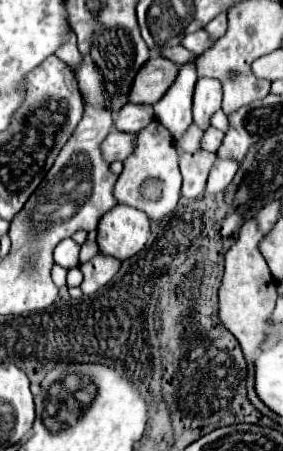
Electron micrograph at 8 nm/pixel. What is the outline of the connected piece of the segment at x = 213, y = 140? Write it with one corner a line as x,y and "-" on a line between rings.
210,125
208,129
204,129
204,135
200,139
200,147
206,149
206,151
210,151
210,153
216,153
218,147
220,147
220,143
222,143
222,135
224,135
222,131
218,131
218,129
214,129

